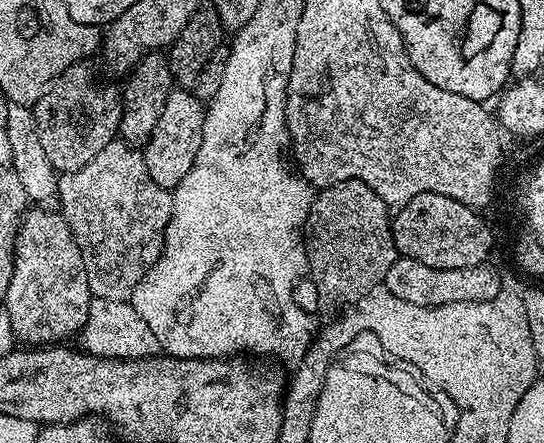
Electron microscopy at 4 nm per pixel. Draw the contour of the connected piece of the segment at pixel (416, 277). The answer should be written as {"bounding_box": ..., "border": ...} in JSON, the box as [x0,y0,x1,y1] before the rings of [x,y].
{"bounding_box":[383,255,502,306],"border":[[[398,255],[397,260],[387,270],[383,286],[395,298],[403,298],[403,302],[411,302],[415,306],[443,306],[451,302],[479,302],[502,295],[501,276],[486,262],[475,266],[463,266],[459,270],[439,270],[435,266],[423,266],[423,262],[415,262],[415,258]]]}

